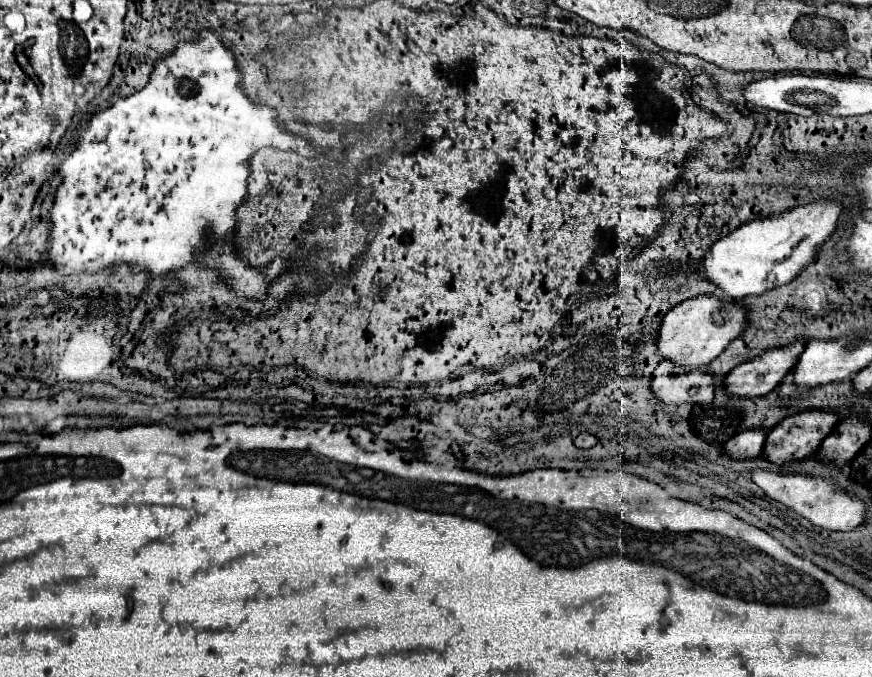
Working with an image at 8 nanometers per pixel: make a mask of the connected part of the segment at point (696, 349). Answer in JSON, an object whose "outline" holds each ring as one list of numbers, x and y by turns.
{"outline":[[694,297,688,299,666,313,660,323,656,347,660,359,674,363,678,369,674,373,684,373,692,367,708,365,716,359,730,341,734,341,746,327,746,307,720,297]]}

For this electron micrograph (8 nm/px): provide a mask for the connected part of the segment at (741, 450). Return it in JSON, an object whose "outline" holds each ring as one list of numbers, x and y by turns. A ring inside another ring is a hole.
{"outline":[[744,431,724,443,722,453,732,459,754,459,762,453,762,445,766,439,766,431]]}

